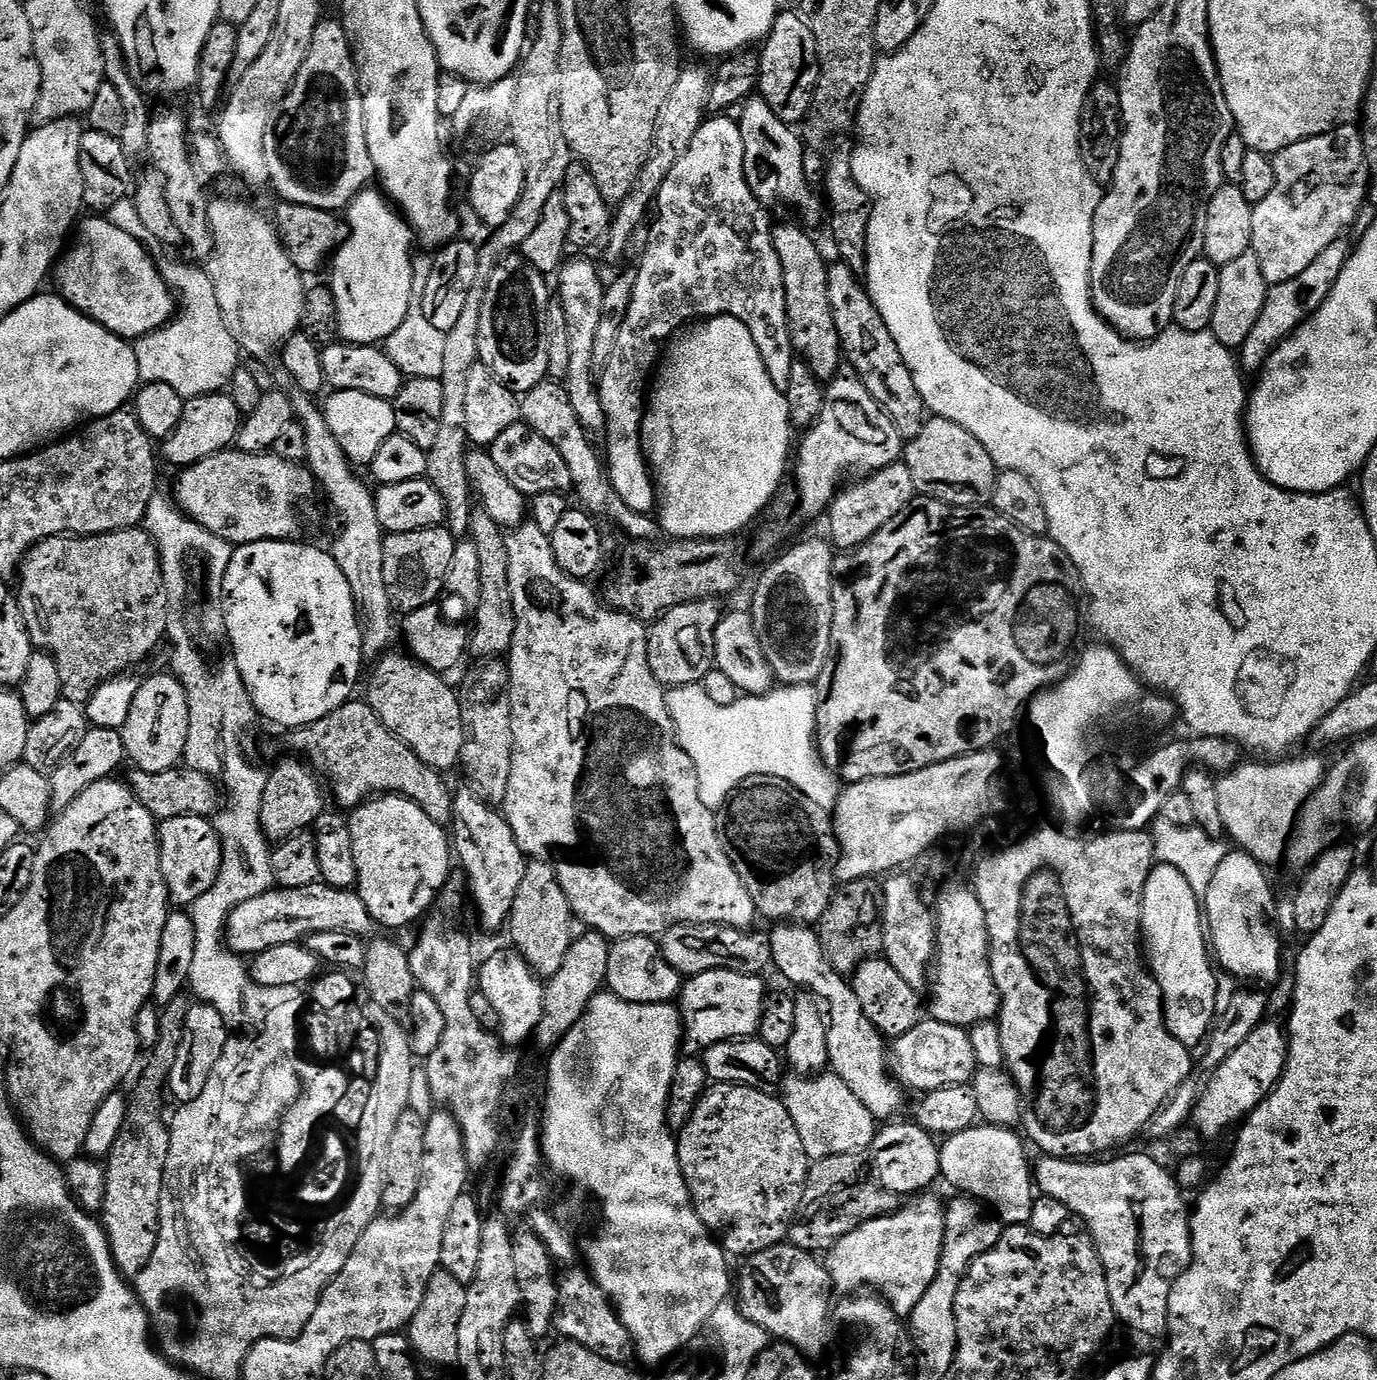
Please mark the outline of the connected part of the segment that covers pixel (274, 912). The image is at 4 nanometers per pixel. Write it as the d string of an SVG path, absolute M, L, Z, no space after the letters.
M323 882L301 888L274 886L266 894L258 894L258 898L242 902L242 906L228 915L226 947L241 958L251 958L262 950L270 950L270 946L298 944L326 930L340 930L368 938L373 935L372 928L373 918L366 910L359 891L331 888Z

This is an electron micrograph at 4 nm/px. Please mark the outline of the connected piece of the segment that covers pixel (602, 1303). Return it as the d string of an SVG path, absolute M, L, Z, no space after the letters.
M568 1266L563 1273L562 1271L558 1276L558 1298L556 1313L552 1319L553 1329L558 1333L561 1332L561 1337L564 1340L573 1340L578 1346L582 1346L586 1350L592 1352L598 1358L609 1360L612 1364L629 1363L628 1359L633 1359L634 1345L632 1342L632 1335L626 1330L626 1326L622 1326L619 1316L616 1315L615 1307L611 1300L608 1299L606 1293L595 1284L592 1279L592 1273L585 1270L583 1267L572 1268L576 1266Z

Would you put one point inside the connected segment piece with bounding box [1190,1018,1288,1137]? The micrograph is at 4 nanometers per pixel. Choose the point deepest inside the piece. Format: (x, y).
(1234, 1090)

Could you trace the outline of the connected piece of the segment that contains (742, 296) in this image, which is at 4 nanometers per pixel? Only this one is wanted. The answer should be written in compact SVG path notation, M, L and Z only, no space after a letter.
M716 114L711 118L705 119L698 130L698 134L694 134L694 142L690 142L681 151L678 162L674 162L670 174L662 182L659 192L656 193L654 212L657 212L656 221L653 222L652 229L648 232L648 241L644 244L644 257L640 260L640 268L637 267L635 269L634 298L630 302L630 310L626 310L626 318L622 322L622 330L618 330L618 342L614 342L614 354L610 354L610 362L603 368L602 375L598 380L602 410L606 414L604 432L606 437L608 436L608 460L606 456L608 477L614 486L614 490L618 490L618 498L622 498L622 502L626 502L626 506L630 506L630 510L645 514L651 513L656 507L656 485L640 445L640 427L644 421L646 389L649 387L650 377L653 375L654 369L657 367L662 355L661 348L665 341L677 335L685 326L691 325L701 318L709 316L733 316L741 320L750 330L750 334L754 338L754 346L758 346L758 354L762 354L762 362L766 366L766 374L770 376L770 382L774 382L774 386L778 386L782 390L786 388L787 383L790 382L790 370L794 361L792 339L790 338L788 319L786 318L786 290L782 282L782 262L778 262L778 254L774 250L774 242L772 241L774 224L773 221L768 221L769 209L761 204L760 199L752 193L748 180L744 176L742 130L737 121L731 120L725 114Z

